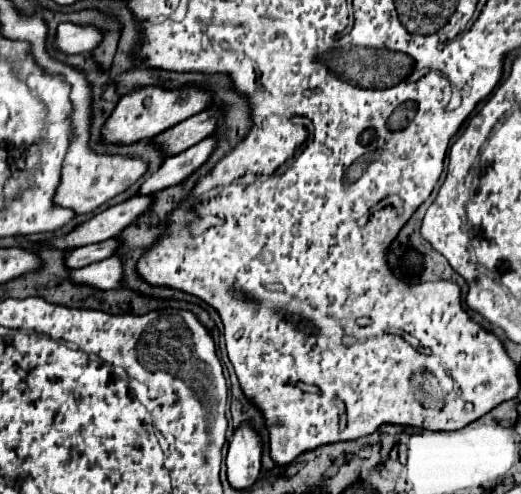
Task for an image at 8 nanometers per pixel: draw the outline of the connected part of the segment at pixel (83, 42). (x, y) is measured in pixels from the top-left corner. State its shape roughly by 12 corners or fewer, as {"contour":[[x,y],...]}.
{"contour":[[61,23],[55,47],[85,53],[99,47],[103,31],[95,25]]}

